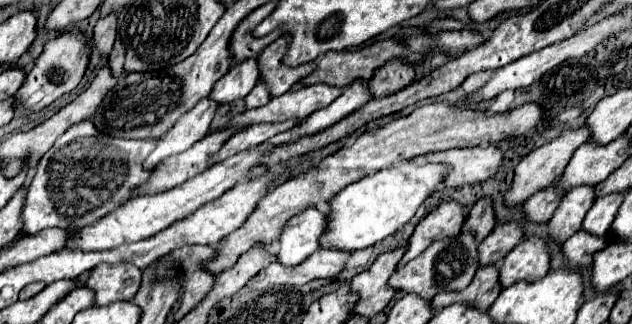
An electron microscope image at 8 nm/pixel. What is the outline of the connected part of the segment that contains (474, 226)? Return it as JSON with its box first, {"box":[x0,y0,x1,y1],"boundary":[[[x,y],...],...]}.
{"box":[464,197,496,241],"boundary":[[[482,197],[470,209],[468,219],[464,223],[464,231],[476,231],[476,237],[482,241],[494,229],[494,225],[496,225],[494,201],[492,197]]]}

